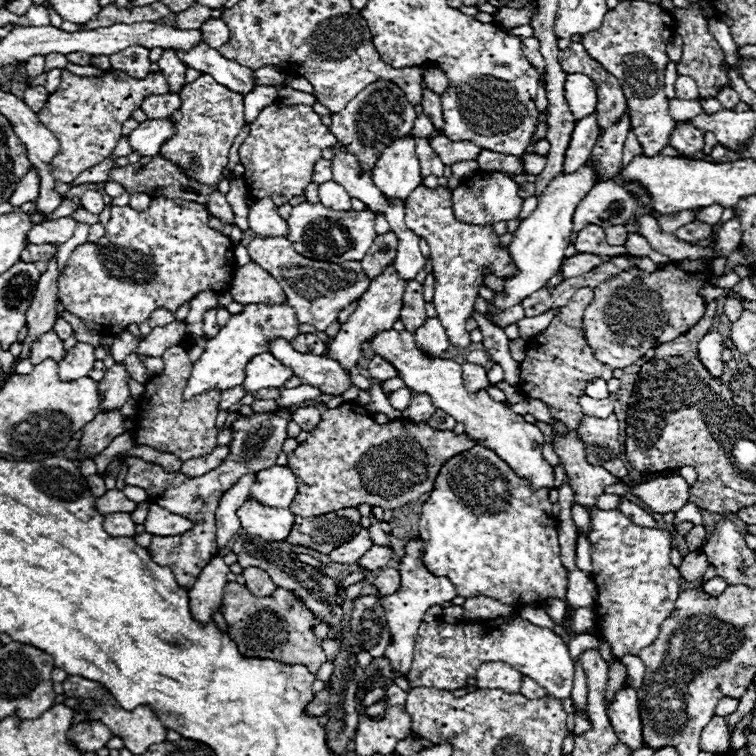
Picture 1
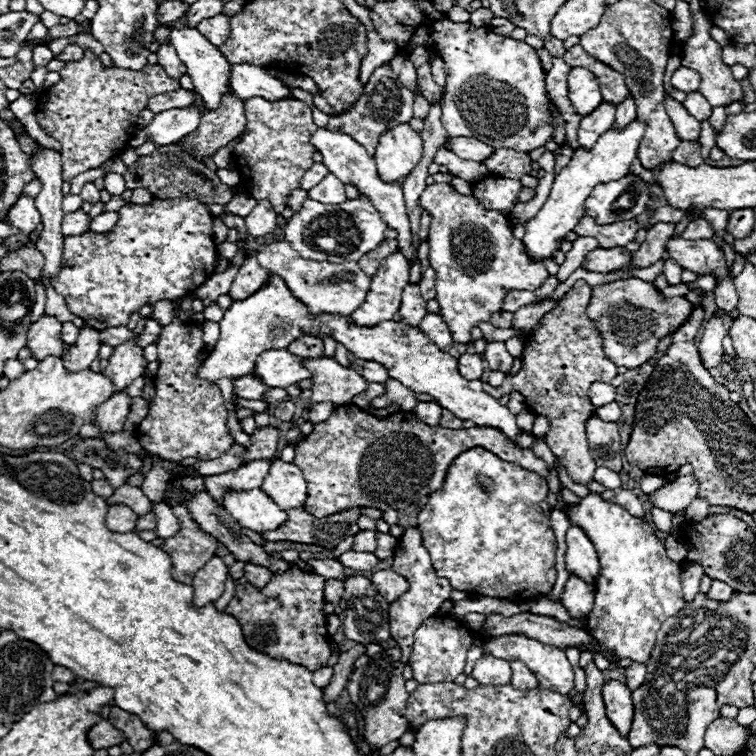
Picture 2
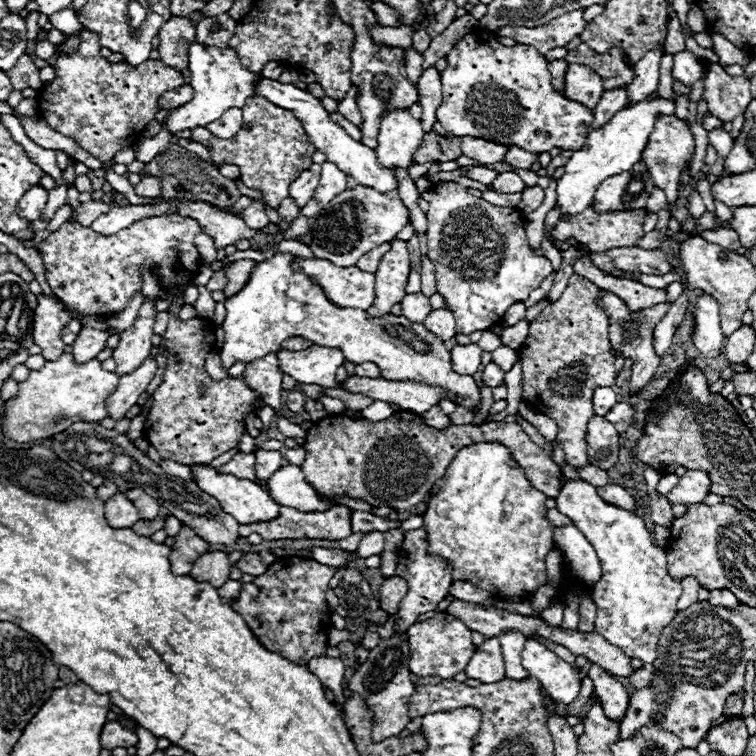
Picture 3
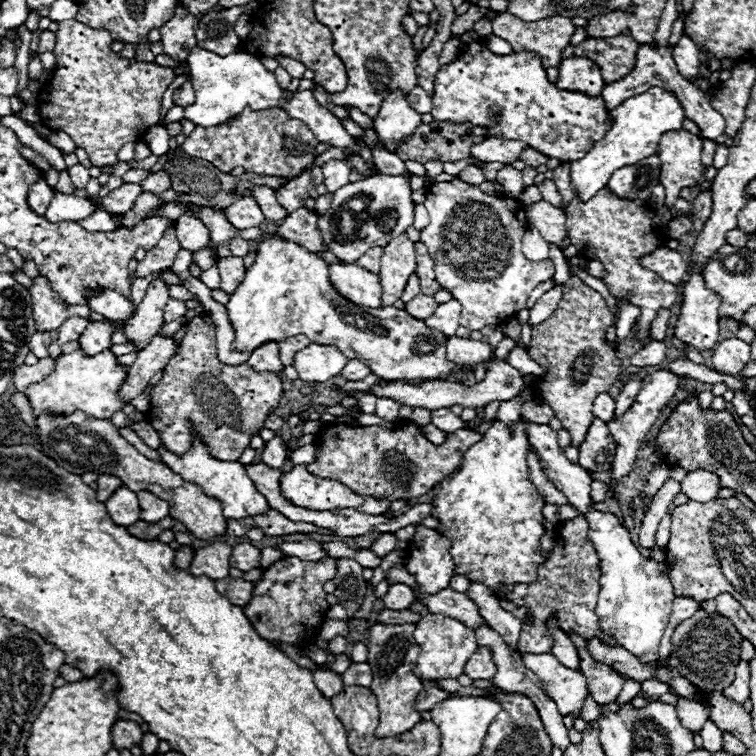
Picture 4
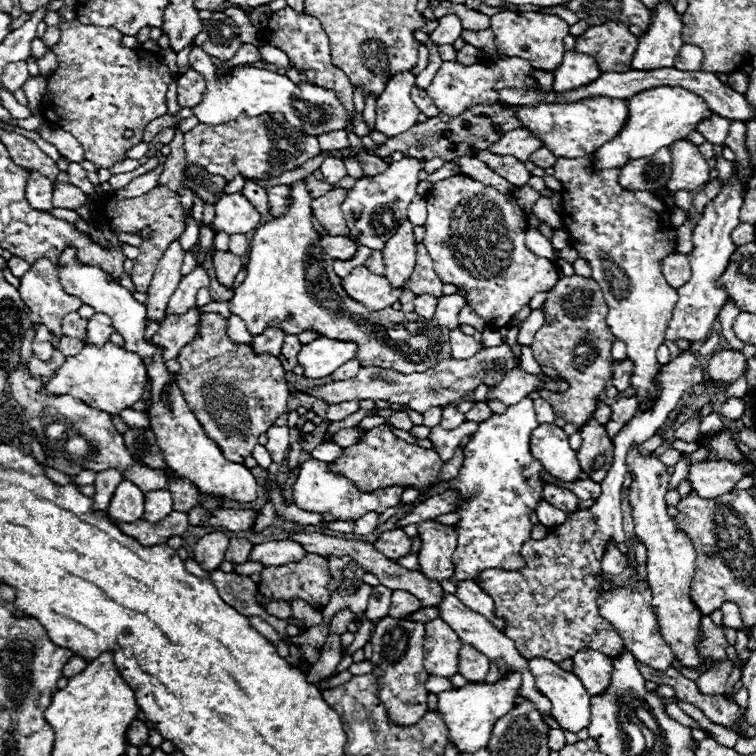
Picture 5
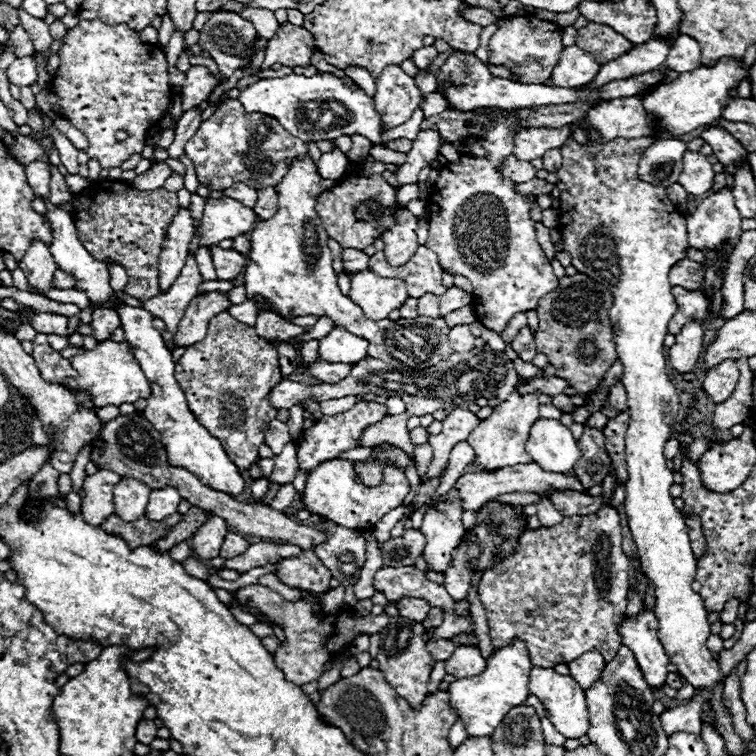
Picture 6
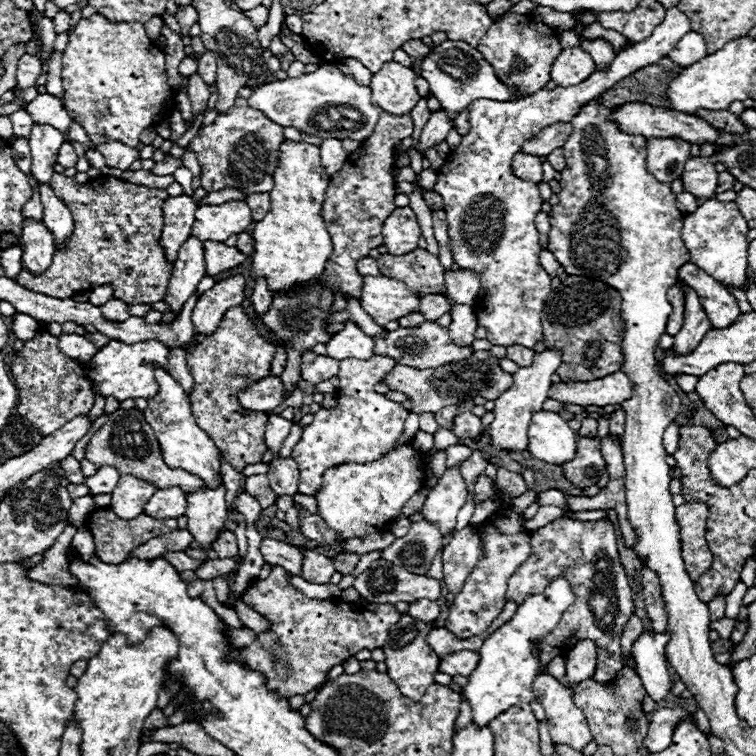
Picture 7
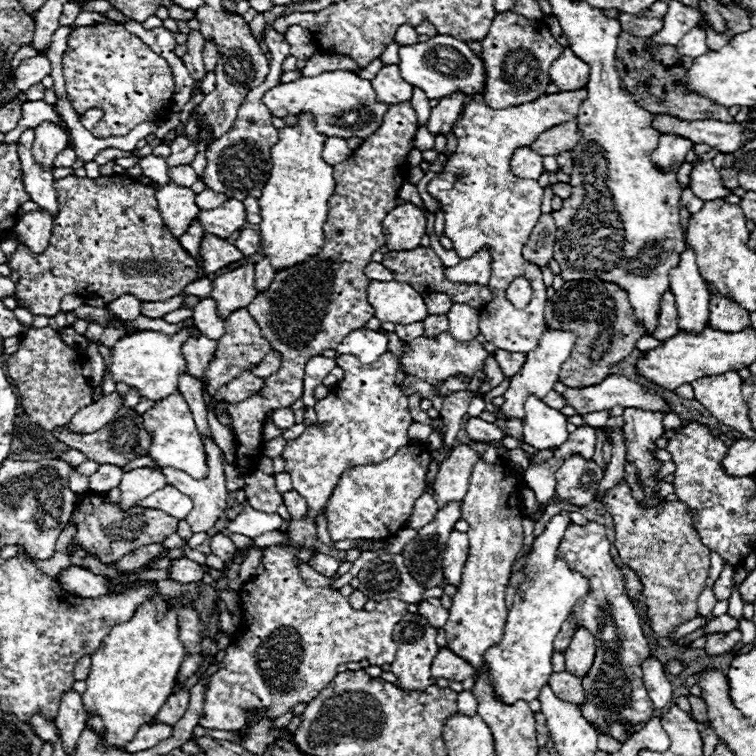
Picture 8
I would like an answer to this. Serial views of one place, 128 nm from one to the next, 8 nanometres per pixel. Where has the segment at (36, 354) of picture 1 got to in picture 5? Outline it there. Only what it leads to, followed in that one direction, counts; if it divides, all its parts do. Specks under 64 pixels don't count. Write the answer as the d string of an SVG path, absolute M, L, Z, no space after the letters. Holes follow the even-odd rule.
M38 258L38 260L30 266L30 270L22 276L22 282L20 282L18 290L20 290L20 296L22 296L28 312L30 312L30 314L28 314L30 320L32 320L34 324L44 324L44 326L48 326L48 330L53 334L52 345L54 348L58 348L59 340L62 336L62 316L68 314L68 312L76 312L76 310L82 306L82 302L62 290L60 282L58 282L58 268L56 268L48 258Z

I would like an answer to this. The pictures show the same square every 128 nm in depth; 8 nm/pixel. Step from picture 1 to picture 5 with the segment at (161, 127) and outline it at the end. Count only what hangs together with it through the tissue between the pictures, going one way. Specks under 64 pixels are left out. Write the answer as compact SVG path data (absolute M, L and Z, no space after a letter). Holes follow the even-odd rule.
M198 46L192 48L188 62L192 68L202 72L208 80L208 94L204 94L204 100L196 108L192 108L194 116L208 126L216 126L216 124L234 120L240 114L260 116L260 114L280 112L288 120L288 124L292 124L294 128L298 128L310 136L320 136L320 134L344 130L348 126L348 122L354 120L354 116L348 114L344 104L338 100L338 94L334 90L326 90L326 88L316 86L312 82L298 82L296 84L282 74L254 68L250 64L238 68L232 76L216 80L214 78L216 66L212 64L212 56L208 56Z

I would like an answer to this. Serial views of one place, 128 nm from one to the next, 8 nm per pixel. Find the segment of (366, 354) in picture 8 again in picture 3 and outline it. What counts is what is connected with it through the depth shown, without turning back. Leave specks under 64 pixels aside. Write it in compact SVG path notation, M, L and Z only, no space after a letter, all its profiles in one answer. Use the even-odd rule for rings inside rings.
M310 346L300 352L278 352L280 370L284 374L290 374L300 384L318 384L326 388L336 386L336 370L344 360L340 350L326 346Z

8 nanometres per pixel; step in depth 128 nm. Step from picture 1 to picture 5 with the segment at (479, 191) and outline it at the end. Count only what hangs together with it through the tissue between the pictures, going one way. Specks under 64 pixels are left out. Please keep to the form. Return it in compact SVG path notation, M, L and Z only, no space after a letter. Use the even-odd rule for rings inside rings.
M482 150L476 154L476 158L482 160L490 170L500 174L514 186L524 186L528 182L528 178L532 176L530 170L514 156L498 156L498 154L492 154L490 150Z

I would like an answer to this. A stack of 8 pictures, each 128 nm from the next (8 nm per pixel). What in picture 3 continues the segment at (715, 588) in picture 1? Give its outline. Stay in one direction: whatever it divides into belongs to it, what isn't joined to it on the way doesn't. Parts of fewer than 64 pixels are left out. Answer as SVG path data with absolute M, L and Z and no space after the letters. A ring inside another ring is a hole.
M728 590L710 592L710 602L712 602L714 606L724 606L724 608L730 608L730 610L734 610L734 608L740 604L738 598L736 598L732 592L728 592Z

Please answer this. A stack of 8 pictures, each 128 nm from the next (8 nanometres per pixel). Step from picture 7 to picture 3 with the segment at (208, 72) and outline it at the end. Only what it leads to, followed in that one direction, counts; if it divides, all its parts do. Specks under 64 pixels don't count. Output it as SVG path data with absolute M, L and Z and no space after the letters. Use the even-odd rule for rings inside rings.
M184 84L184 86L180 86L180 88L172 90L172 92L166 92L166 94L160 98L160 108L164 108L164 110L178 108L178 106L182 106L182 104L190 102L190 100L192 100L192 96L194 96L192 88L190 88L188 84Z

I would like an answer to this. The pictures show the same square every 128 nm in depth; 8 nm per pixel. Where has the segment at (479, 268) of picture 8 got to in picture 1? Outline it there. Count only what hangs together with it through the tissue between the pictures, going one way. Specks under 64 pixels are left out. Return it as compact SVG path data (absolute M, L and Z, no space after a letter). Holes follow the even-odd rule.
M426 318L426 322L414 334L416 334L416 344L426 354L440 356L450 346L446 330L444 330L444 326L440 324L438 318Z

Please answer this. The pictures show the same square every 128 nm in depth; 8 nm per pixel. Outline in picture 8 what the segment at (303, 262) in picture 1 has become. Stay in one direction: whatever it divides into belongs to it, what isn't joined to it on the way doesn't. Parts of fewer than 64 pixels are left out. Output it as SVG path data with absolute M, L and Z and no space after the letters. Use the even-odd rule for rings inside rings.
M372 280L368 288L368 300L372 308L376 308L376 318L380 322L414 324L428 318L422 294L404 282Z

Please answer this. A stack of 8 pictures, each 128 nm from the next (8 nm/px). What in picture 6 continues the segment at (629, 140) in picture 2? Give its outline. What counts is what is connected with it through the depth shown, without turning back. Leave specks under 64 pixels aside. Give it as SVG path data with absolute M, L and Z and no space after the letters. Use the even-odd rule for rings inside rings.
M720 58L714 66L700 66L692 72L680 74L668 84L658 86L654 92L642 96L642 102L646 110L658 116L658 124L662 130L680 136L692 132L698 126L716 122L728 104L728 92L738 90L742 80L750 80L750 68L744 68L742 60Z

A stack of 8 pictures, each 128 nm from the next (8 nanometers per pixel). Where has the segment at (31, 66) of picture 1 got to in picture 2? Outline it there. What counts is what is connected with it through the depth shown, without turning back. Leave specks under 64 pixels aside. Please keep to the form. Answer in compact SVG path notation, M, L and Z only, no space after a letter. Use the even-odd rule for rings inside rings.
M36 46L34 52L32 52L32 60L34 60L36 66L46 66L52 58L54 58L54 54L48 46Z

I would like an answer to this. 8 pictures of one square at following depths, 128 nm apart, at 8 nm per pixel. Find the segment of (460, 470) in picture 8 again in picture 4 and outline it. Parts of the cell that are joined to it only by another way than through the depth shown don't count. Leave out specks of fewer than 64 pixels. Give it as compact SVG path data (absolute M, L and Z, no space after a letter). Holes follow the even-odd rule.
M422 524L416 526L416 536L410 542L410 558L406 568L416 576L424 594L436 594L448 588L454 576L450 546L452 542L440 532Z

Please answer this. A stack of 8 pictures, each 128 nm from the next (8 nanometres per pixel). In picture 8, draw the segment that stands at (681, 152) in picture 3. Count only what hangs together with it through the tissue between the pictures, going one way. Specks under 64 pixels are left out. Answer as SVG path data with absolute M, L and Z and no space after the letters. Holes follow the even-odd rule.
M702 162L692 168L690 174L690 184L688 188L694 192L696 198L700 200L718 200L718 198L728 198L732 190L728 190L722 184L720 172L714 168L712 162Z

